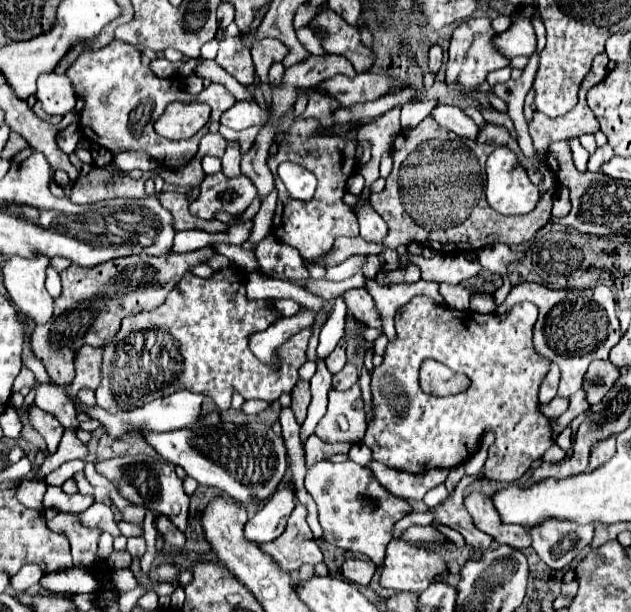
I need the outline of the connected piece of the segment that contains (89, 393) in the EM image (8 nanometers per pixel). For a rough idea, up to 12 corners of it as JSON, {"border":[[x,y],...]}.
{"border":[[79,390],[75,410],[95,406],[93,390]]}

